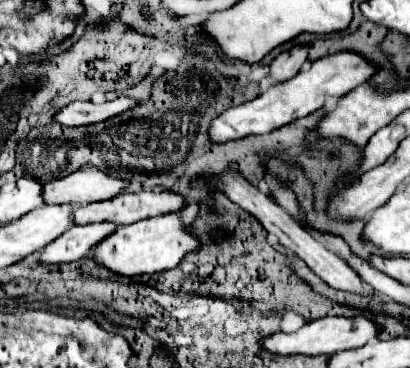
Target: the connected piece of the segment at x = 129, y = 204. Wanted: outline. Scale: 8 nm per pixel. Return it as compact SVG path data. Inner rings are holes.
M139 191L139 193L121 193L107 201L95 201L79 209L77 225L91 221L119 221L119 225L135 223L147 217L173 213L185 207L185 197L175 191Z

